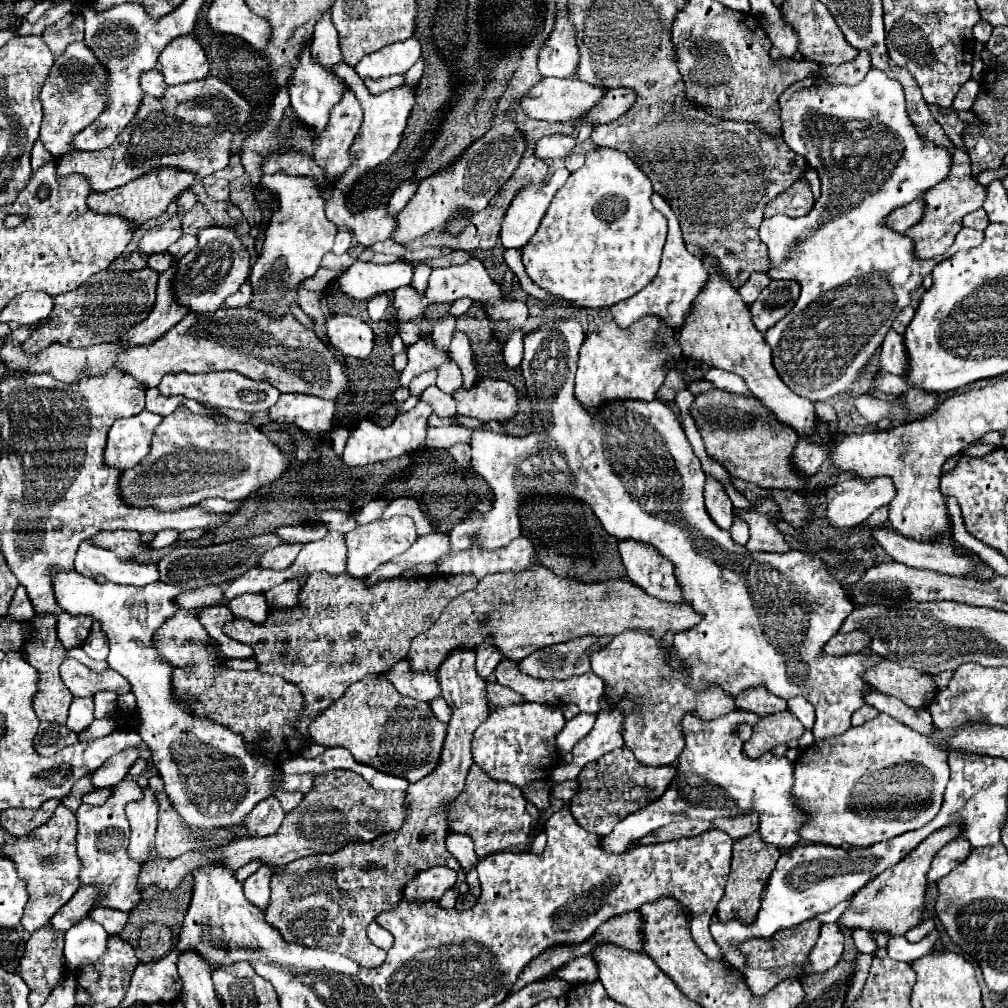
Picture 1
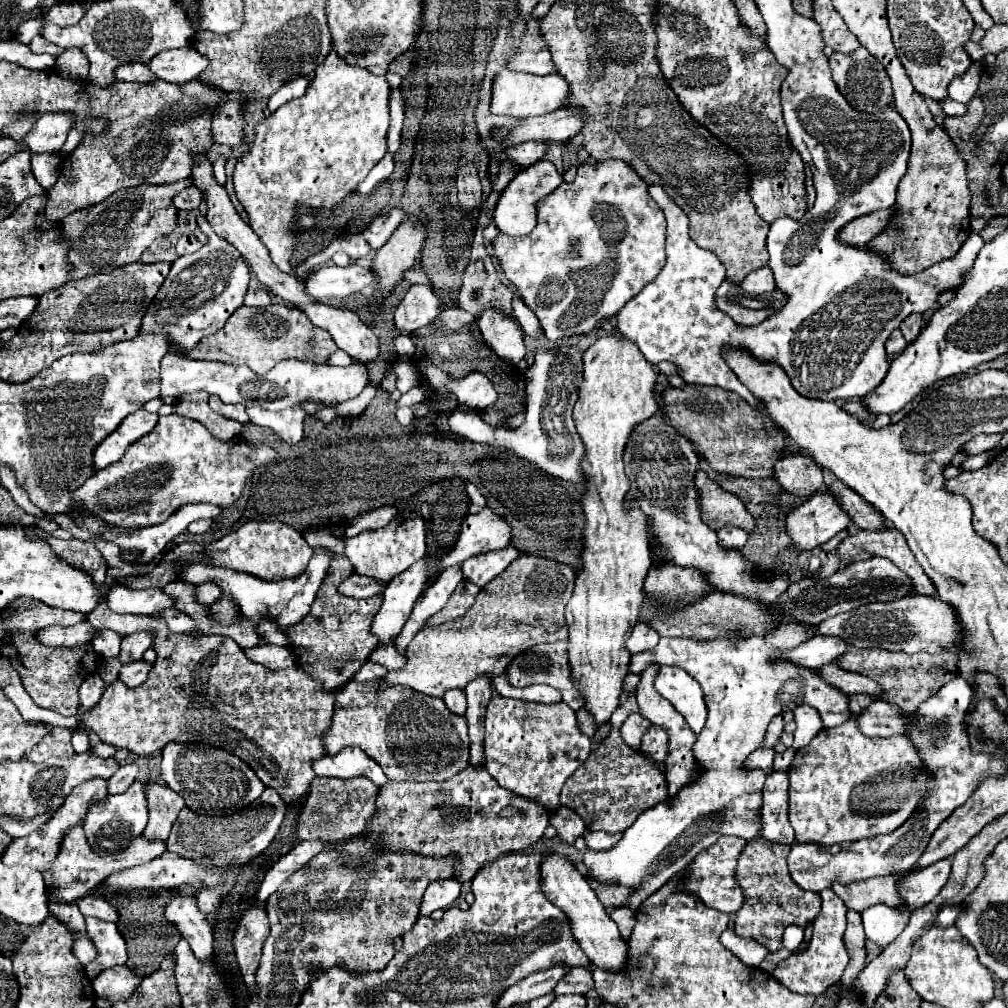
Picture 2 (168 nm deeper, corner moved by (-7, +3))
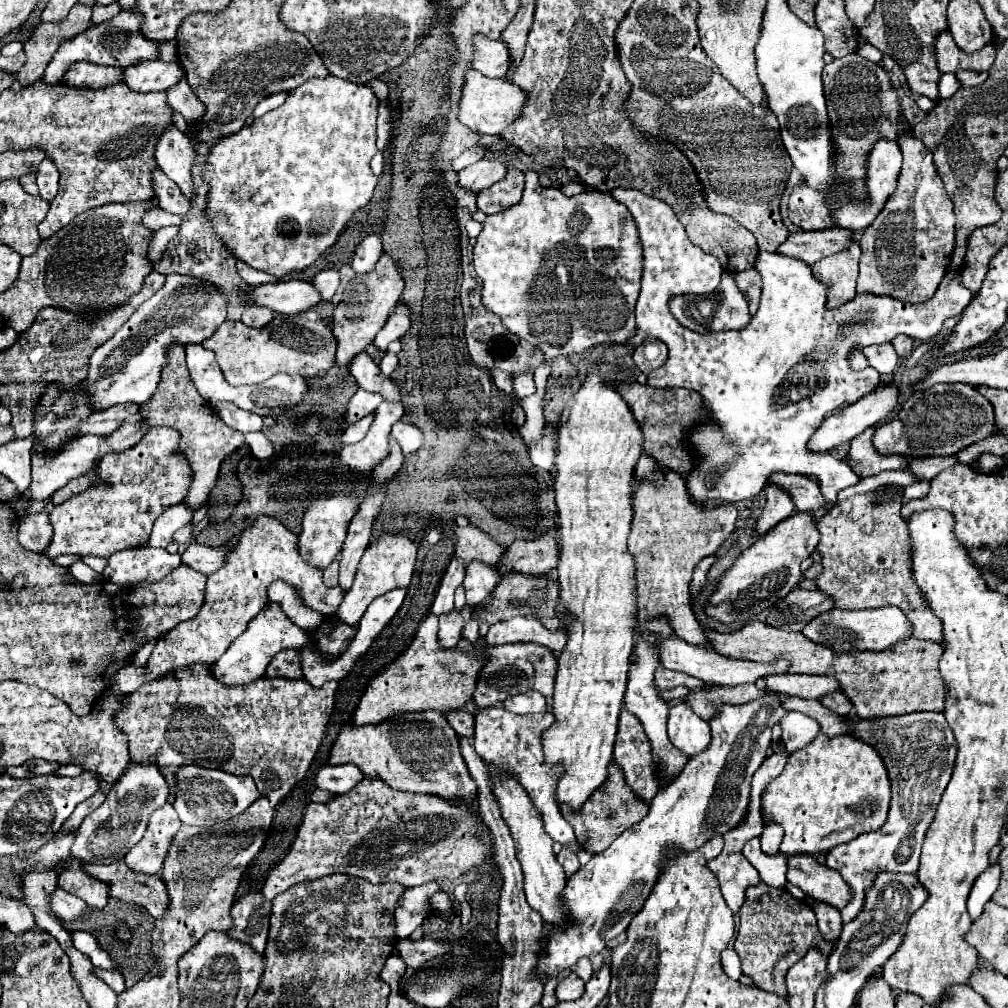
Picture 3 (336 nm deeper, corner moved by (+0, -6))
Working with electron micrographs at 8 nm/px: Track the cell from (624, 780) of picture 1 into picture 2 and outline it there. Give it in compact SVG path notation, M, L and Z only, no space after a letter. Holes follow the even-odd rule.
M613 726L609 736L591 750L587 762L567 778L561 790L561 804L575 810L583 818L587 830L613 834L627 830L643 810L667 800L667 796L663 766L643 758L637 750L631 750L619 736L619 726Z

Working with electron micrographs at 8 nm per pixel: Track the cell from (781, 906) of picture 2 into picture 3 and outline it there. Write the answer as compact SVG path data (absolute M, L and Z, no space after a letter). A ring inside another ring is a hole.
M766 883L746 889L746 899L738 915L740 927L734 949L742 961L742 973L754 981L754 987L768 993L776 993L784 999L788 997L788 989L784 983L788 967L800 961L812 947L824 951L824 955L830 955L836 945L824 941L816 927L814 911L804 901L796 901L784 889L768 887Z

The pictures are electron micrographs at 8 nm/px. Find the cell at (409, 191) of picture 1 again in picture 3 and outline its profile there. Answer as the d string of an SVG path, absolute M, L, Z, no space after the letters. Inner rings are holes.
M368 235L356 249L352 257L352 269L356 273L368 273L382 255L382 239L378 235Z

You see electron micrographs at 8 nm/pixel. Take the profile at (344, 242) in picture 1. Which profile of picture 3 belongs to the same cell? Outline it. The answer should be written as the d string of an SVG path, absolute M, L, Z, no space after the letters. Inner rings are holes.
M324 269L312 279L312 285L320 291L322 301L330 301L334 297L338 283L340 283L340 273L336 269Z

